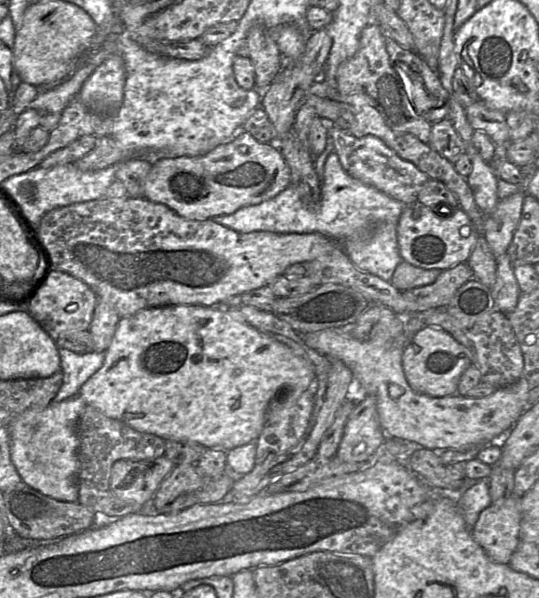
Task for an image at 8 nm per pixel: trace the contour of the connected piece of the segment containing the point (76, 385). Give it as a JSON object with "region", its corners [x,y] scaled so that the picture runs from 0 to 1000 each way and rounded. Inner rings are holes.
{"region":[[[108,580],[117,640],[96,674],[115,672],[145,661],[150,645],[191,610],[195,589],[143,592]]]}

